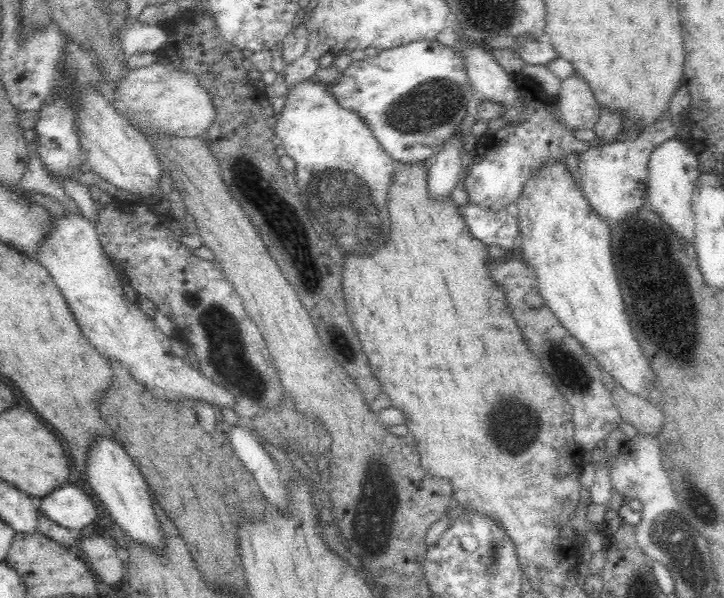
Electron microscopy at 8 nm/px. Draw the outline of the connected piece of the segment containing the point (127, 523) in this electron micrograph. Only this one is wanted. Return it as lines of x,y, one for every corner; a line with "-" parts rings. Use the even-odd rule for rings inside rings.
98,435
91,442
85,467
88,478
87,488
98,495
105,510
108,510
108,516
126,535
130,536
130,539
158,551
165,549
161,526
151,505
152,498
147,482
140,474
134,460
126,453
123,444
116,438
110,439
106,435

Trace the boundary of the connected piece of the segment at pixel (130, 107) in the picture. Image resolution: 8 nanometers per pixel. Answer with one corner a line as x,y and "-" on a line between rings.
155,60
148,65
138,66
128,72
126,79
122,80
115,89
112,105
116,107
118,113
122,113
129,124
132,124
142,134
146,133
166,133
176,137
203,136
204,132
213,124
216,109
214,103
208,95
208,91
200,85
196,75
192,71
178,69
174,66
159,64

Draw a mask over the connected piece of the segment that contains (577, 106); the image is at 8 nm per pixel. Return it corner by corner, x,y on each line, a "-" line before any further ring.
578,73
561,80
559,93
554,100
560,110
560,118
568,130
593,129
602,113
600,103
594,97
588,81

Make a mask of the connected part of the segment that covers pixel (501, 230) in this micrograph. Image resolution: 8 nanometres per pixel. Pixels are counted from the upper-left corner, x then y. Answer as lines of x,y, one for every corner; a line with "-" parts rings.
466,202
460,207
466,226
476,240
485,245
500,246
516,252
516,240
520,236
517,215
510,208
492,209
478,203

